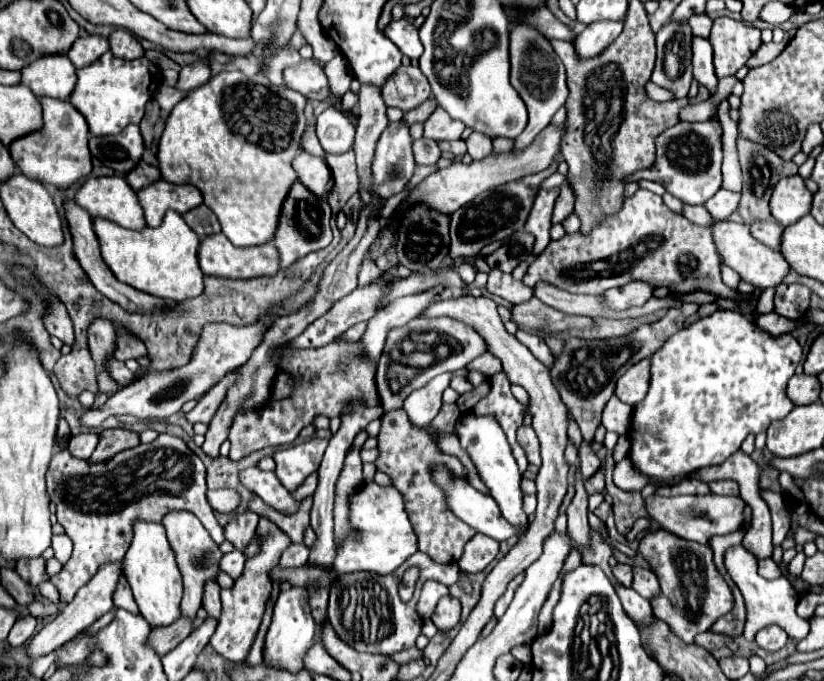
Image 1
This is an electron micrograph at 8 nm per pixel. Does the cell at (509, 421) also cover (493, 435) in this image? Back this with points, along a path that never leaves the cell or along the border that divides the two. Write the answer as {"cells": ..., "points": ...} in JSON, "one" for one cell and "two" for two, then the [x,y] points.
{"cells":"two","points":[[470,414],[478,417],[493,415],[497,419],[499,426],[501,426],[505,433],[520,471],[525,474]]}

